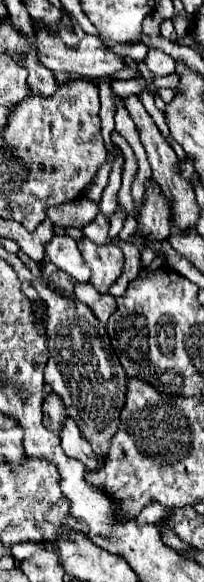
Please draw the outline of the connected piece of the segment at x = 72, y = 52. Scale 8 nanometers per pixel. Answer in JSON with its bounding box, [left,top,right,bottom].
[34,30,126,78]

